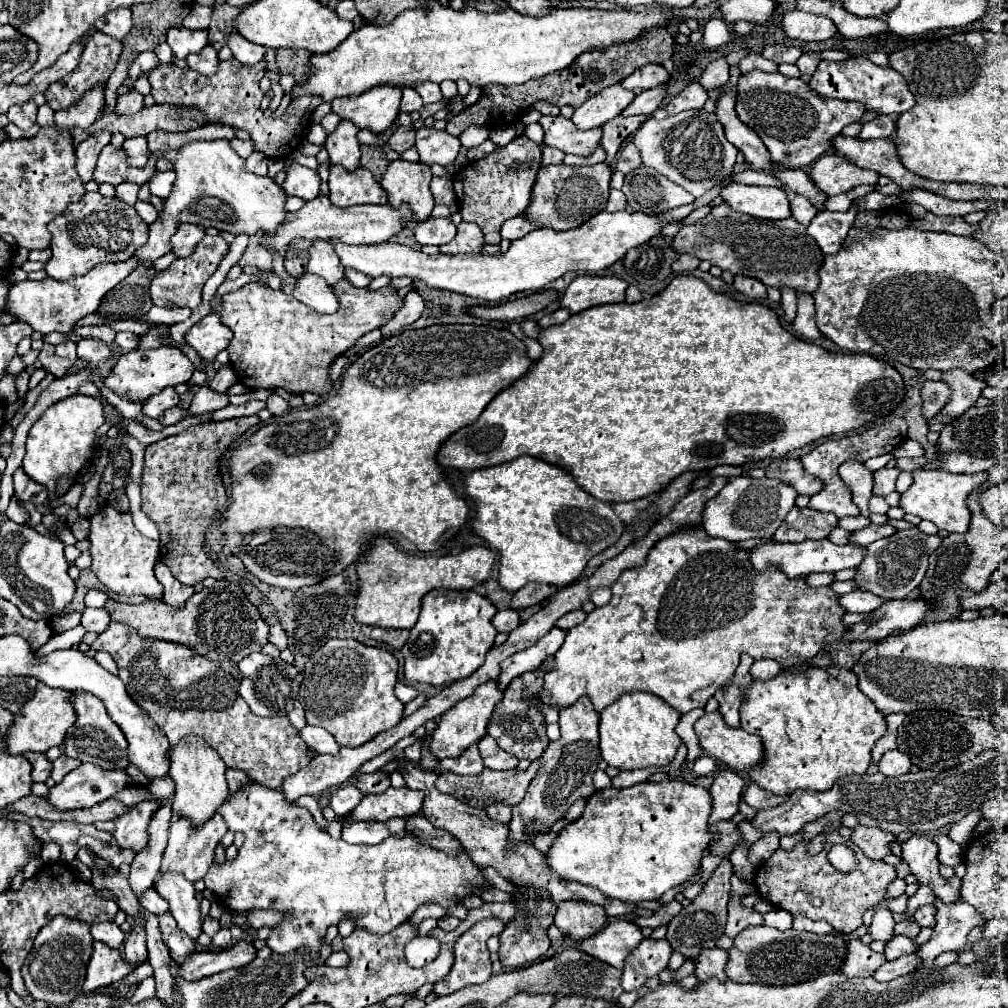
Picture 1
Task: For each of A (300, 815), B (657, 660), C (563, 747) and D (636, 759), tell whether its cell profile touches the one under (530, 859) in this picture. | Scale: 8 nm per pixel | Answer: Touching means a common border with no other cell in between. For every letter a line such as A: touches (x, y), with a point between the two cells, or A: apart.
A: touches (471, 859)
B: apart
C: touches (514, 843)
D: apart

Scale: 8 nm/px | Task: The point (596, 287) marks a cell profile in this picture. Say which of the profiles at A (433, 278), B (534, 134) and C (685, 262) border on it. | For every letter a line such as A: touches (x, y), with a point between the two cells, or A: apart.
A: touches (589, 273)
B: apart
C: apart

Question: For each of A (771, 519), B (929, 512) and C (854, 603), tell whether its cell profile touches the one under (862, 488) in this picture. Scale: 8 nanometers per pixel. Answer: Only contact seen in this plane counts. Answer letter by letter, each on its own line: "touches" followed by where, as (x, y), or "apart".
A: apart
B: apart
C: apart

